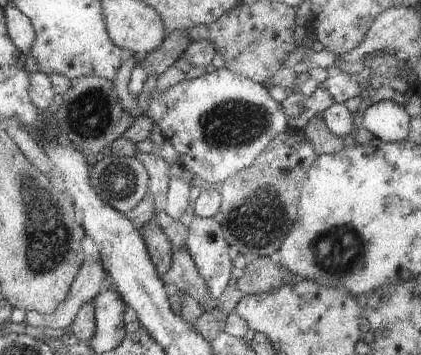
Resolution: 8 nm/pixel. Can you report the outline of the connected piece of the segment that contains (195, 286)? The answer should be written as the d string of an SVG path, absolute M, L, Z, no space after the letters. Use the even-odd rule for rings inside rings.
M175 249L173 254L173 264L170 271L161 276L166 284L176 286L184 293L194 296L202 305L206 307L211 295L208 284L199 272L194 260L186 249Z

